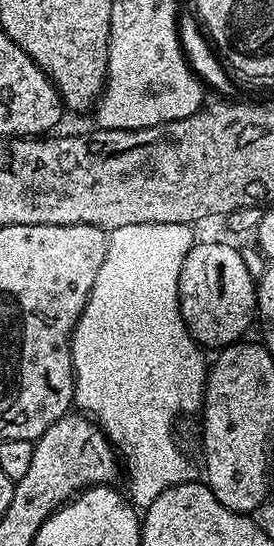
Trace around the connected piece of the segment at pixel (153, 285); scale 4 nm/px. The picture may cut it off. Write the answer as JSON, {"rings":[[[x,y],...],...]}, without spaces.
{"rings":[[[132,223],[129,227],[116,227],[109,230],[106,243],[104,263],[100,267],[100,275],[96,275],[96,283],[90,292],[88,303],[80,315],[74,328],[74,336],[70,338],[70,354],[74,364],[74,405],[77,412],[89,415],[96,422],[99,429],[106,434],[110,444],[120,454],[124,462],[124,473],[130,476],[130,489],[128,497],[139,510],[144,511],[162,493],[167,493],[177,485],[185,485],[188,481],[195,480],[194,465],[186,458],[184,450],[178,446],[174,438],[174,420],[182,412],[197,414],[202,408],[202,397],[206,393],[206,375],[208,372],[208,357],[204,354],[203,346],[194,340],[182,318],[180,299],[178,298],[178,276],[182,270],[184,259],[188,251],[196,243],[193,228],[184,223]]]}

